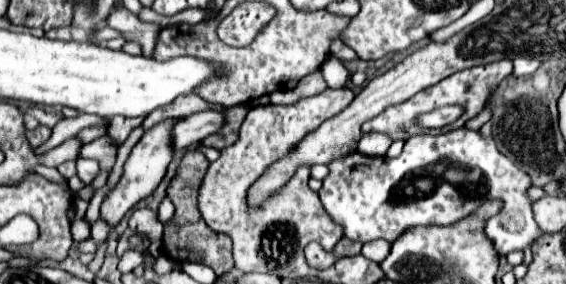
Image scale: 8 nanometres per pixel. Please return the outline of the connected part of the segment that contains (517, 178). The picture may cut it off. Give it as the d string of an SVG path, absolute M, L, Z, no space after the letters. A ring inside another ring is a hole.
M468 127L454 129L450 133L442 135L414 135L406 141L404 151L390 159L390 157L368 157L358 151L348 151L340 157L334 157L328 165L328 175L324 177L322 189L320 189L320 201L328 215L342 227L344 237L358 241L358 243L370 243L376 239L384 239L390 245L402 237L408 229L414 227L430 227L430 225L454 225L472 213L476 213L482 203L488 199L498 199L504 203L502 211L486 219L484 223L484 235L492 239L496 253L508 255L510 251L524 251L528 245L534 245L544 231L534 219L532 213L532 199L528 195L528 189L532 187L532 179L526 171L520 171L514 163L510 163L508 157L504 157L492 135L484 137L480 131L472 131ZM478 171L476 181L468 181L470 173Z

